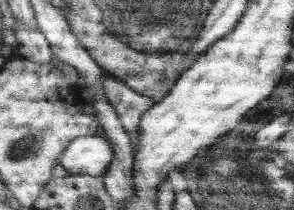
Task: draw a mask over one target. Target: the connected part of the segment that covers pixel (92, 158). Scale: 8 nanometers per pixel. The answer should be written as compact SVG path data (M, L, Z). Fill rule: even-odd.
M100 133L75 138L59 158L60 166L70 175L94 177L101 177L112 161L112 147Z

